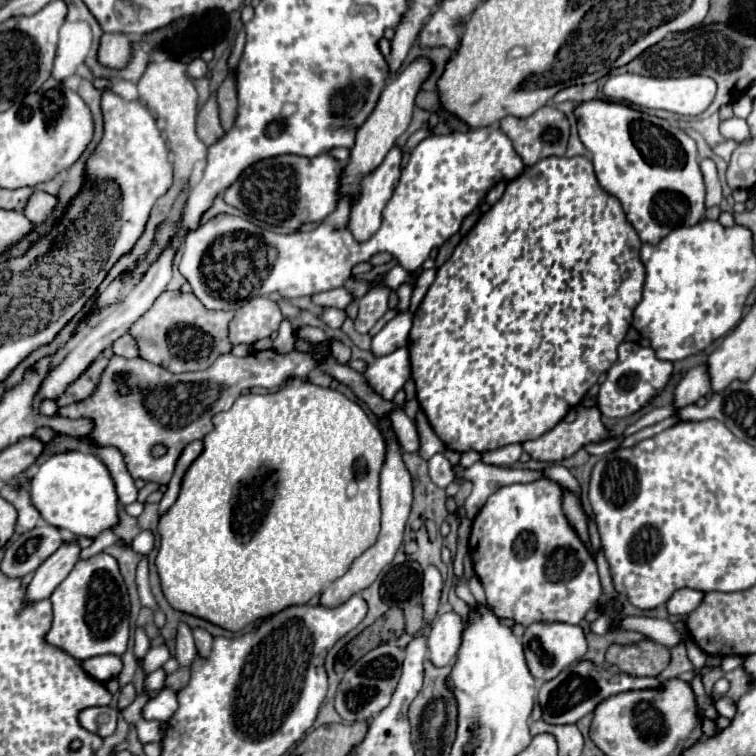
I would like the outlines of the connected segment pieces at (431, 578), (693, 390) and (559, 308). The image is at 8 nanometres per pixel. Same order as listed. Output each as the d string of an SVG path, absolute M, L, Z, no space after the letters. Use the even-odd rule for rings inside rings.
M434 566L424 570L424 584L422 584L422 604L424 604L424 626L430 626L436 618L442 594L442 576Z
M704 362L686 372L686 376L682 378L682 382L676 388L674 406L682 408L688 404L694 404L698 398L706 396L710 390L712 388L710 388L710 380L708 380L708 364Z
M550 156L534 166L524 168L524 172L516 180L508 182L504 196L478 218L474 228L456 246L448 262L436 272L436 280L420 302L414 314L414 326L410 330L408 350L412 378L416 382L416 396L432 430L438 434L448 450L488 452L512 442L534 440L552 430L570 412L570 408L578 406L584 400L586 392L616 362L616 350L624 340L632 322L632 312L640 302L644 286L644 264L640 264L640 246L642 240L632 224L626 220L620 202L612 194L604 192L604 188L598 184L592 162L586 156Z

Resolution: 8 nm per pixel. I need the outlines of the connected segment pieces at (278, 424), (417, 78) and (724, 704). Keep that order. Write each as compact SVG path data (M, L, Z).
M292 380L292 382L288 382L286 386L282 386L282 388L280 388L278 392L274 392L274 394L262 394L262 396L260 396L260 394L242 394L242 396L234 402L234 406L232 406L230 410L216 414L216 416L212 418L212 422L214 422L214 430L204 438L204 452L202 452L202 454L194 460L194 464L188 468L176 504L174 504L174 506L172 506L172 508L162 516L162 518L160 518L158 532L160 532L162 542L160 542L160 550L158 550L158 556L156 556L156 566L158 566L160 580L162 580L164 596L166 596L166 600L168 600L174 608L178 608L178 610L182 610L182 612L188 612L188 614L194 614L194 616L200 616L200 618L206 618L206 620L210 620L210 622L214 622L214 624L218 624L218 626L222 626L222 628L228 628L228 630L232 630L232 632L238 632L238 630L242 630L244 626L248 626L248 624L252 624L252 622L256 622L256 620L262 620L262 618L270 616L272 612L280 612L280 610L286 608L286 606L292 606L292 604L308 604L314 596L318 596L318 594L326 588L328 582L334 582L336 578L340 578L340 576L350 568L350 564L352 564L354 558L358 558L364 550L368 550L368 548L376 542L378 532L380 532L378 476L380 476L380 470L382 470L382 464L384 464L384 452L386 452L386 446L384 446L384 436L382 436L382 432L380 432L378 426L370 420L370 416L368 416L368 414L358 406L358 402L346 398L346 396L340 394L338 390L322 388L322 386L314 386L314 384L304 382L304 380Z
M416 58L412 64L408 64L402 72L398 72L388 86L382 90L382 96L374 108L374 112L370 114L370 118L364 122L364 126L358 130L356 134L356 144L350 150L350 162L344 168L344 176L342 176L342 186L340 186L340 196L344 194L354 194L354 198L358 196L358 182L362 176L366 176L368 172L372 172L388 154L388 150L396 144L398 136L408 128L410 120L412 120L412 110L414 110L414 100L416 94L420 92L424 80L432 74L432 60L430 58Z
M724 696L724 698L720 698L720 700L716 702L716 710L720 712L720 716L724 716L724 718L732 718L732 716L736 714L736 702Z

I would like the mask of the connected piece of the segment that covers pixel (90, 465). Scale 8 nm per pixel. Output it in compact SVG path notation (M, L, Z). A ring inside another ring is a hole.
M86 448L56 452L44 458L30 480L30 502L48 524L70 530L74 536L96 538L102 530L118 524L114 480L104 462Z

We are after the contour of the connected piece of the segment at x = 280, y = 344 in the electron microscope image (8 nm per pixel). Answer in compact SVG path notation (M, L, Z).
M284 320L280 324L278 336L276 336L272 348L276 352L280 352L280 354L286 354L286 352L292 352L294 350L294 328L292 328L292 324L288 320Z

